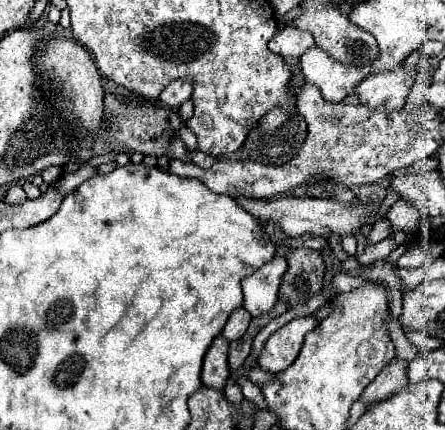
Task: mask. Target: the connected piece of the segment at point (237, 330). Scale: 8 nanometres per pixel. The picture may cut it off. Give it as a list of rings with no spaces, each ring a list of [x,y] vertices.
[[[244,307],[234,309],[232,315],[230,315],[230,319],[228,319],[228,323],[226,323],[224,329],[222,329],[222,335],[224,335],[228,341],[240,339],[240,337],[246,333],[246,329],[248,329],[250,319],[252,319],[252,317],[250,317],[250,313],[248,313]]]

